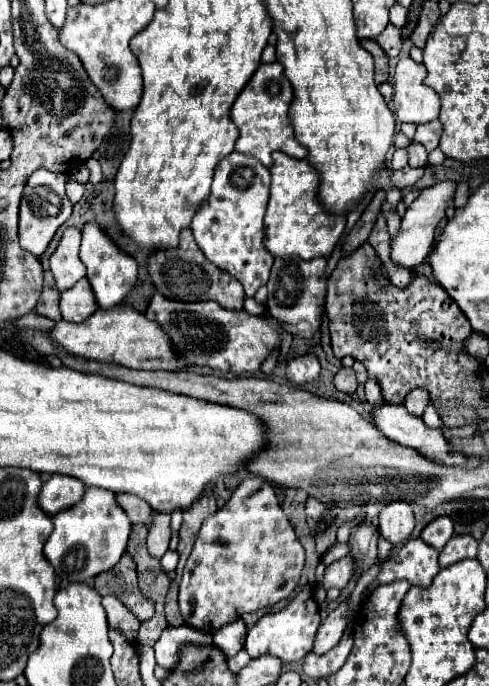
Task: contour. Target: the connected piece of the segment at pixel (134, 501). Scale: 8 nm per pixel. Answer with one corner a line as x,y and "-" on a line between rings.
117,494
117,500
121,502
121,508
129,514
129,520
133,524
139,524
139,522
143,522
145,526
151,524
151,518
155,512
147,506
145,500
141,500
133,494

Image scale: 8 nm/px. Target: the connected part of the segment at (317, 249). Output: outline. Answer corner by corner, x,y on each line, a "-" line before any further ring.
283,152
273,154
273,166
271,170
271,196
269,206
265,214
265,248
273,258
287,258
287,256
299,256
303,260
313,260
317,256
329,256
345,228
343,216
331,216
323,210
323,206
317,202
317,186
319,176
309,166
307,160
295,160

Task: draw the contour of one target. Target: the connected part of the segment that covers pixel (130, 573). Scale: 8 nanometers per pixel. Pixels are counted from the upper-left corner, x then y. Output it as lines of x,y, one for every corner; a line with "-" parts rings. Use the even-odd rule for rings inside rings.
125,554
111,572
105,572
103,576
95,578
95,590
101,596
115,596
119,598
141,622
149,620
153,616
153,604
151,600
143,598
143,594
137,588
137,574
135,574
135,562

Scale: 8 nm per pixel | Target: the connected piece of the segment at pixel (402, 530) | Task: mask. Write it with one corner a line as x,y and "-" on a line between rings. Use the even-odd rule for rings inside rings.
391,502
379,512
381,536
391,544
405,542
415,528
413,508
405,502

